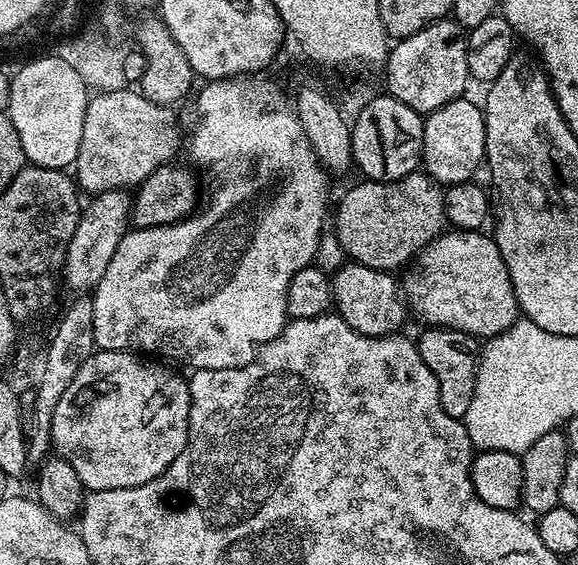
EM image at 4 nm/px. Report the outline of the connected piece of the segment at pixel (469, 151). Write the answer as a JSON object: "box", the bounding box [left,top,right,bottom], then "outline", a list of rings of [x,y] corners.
{"box":[423,98,485,186],"outline":[[[460,98],[426,113],[423,121],[423,162],[428,176],[440,186],[465,184],[485,160],[485,118],[478,103]]]}

